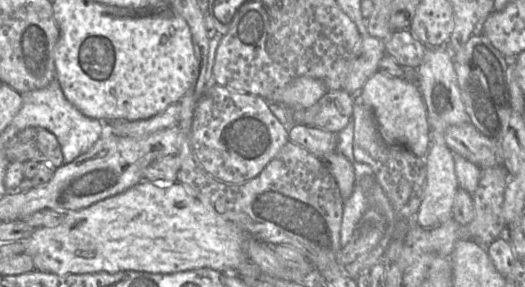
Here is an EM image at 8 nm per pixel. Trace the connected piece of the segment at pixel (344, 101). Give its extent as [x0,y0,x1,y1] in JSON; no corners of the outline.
[303,90,353,134]

